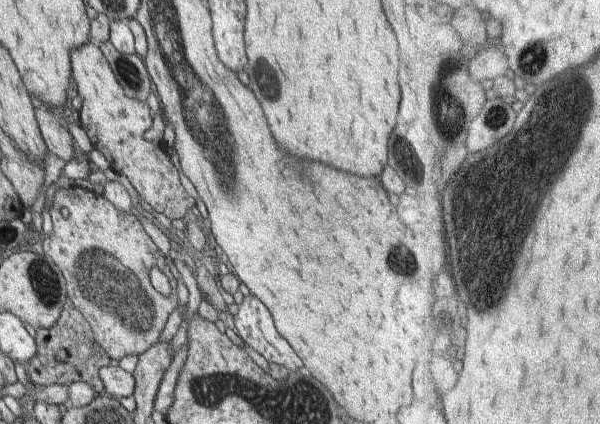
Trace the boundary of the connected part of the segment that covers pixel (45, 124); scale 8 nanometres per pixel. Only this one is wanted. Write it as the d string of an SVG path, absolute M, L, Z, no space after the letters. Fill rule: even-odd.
M39 106L34 111L48 152L56 154L68 163L75 156L78 148L68 131L66 122L58 119L45 106Z

